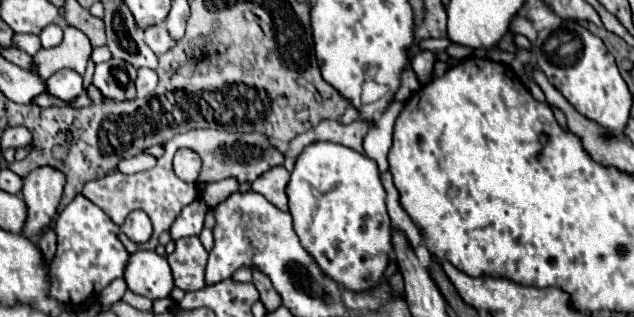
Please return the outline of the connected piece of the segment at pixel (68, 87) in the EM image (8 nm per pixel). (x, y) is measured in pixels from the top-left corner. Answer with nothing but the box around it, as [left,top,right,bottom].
[49,70,83,102]

